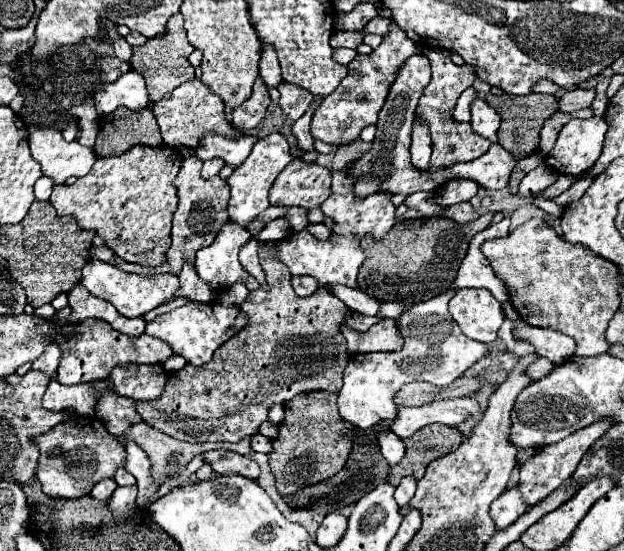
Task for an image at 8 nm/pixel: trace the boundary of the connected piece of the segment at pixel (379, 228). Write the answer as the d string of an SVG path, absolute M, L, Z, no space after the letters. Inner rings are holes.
M349 169L335 171L331 177L333 177L333 189L331 189L329 199L321 205L321 209L335 223L333 225L333 239L331 241L319 241L305 229L301 233L291 233L289 237L285 237L283 241L277 241L275 245L269 243L269 249L273 251L273 255L277 255L289 267L291 275L311 275L319 281L320 286L343 284L355 285L359 289L357 287L357 273L359 273L359 267L365 261L365 255L363 255L359 241L365 235L371 235L373 239L379 241L399 221L421 219L423 215L415 209L407 209L405 215L401 219L397 219L391 195L383 193L383 191L369 195L369 199L355 197L353 185L355 185L357 179L349 175Z

